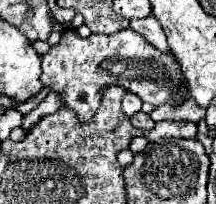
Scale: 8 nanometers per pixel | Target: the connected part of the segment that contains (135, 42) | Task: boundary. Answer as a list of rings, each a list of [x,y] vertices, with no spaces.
[[[65,28],[61,32],[59,44],[51,46],[51,50],[41,56],[41,60],[43,86],[57,92],[63,102],[61,108],[73,110],[79,122],[89,122],[93,118],[95,110],[99,108],[101,90],[105,86],[123,86],[125,90],[137,94],[143,102],[159,106],[169,102],[171,96],[175,96],[175,90],[183,84],[183,76],[173,54],[159,52],[131,28],[115,34],[91,34],[89,38],[81,38],[77,30]]]

